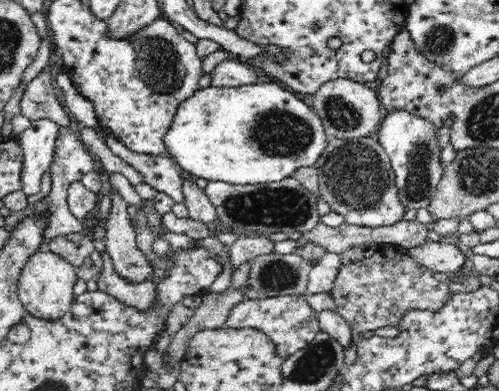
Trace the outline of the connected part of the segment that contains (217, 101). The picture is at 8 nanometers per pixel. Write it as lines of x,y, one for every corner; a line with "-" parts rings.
273,82
240,87
208,86
195,91
177,106
175,119
164,136
167,152
181,170
207,181
249,185
291,177
301,167
314,166
329,140
319,116
299,98

